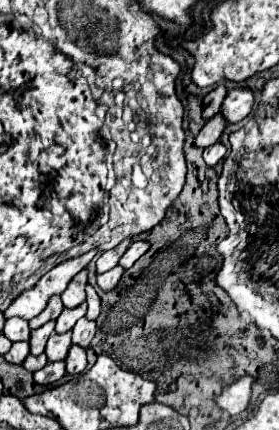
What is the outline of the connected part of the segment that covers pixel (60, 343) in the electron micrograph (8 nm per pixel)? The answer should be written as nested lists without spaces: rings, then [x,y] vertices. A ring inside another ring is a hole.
[[[70,332],[66,334],[52,334],[46,342],[46,356],[50,362],[56,362],[56,360],[64,360],[66,358],[66,352],[70,348]]]

